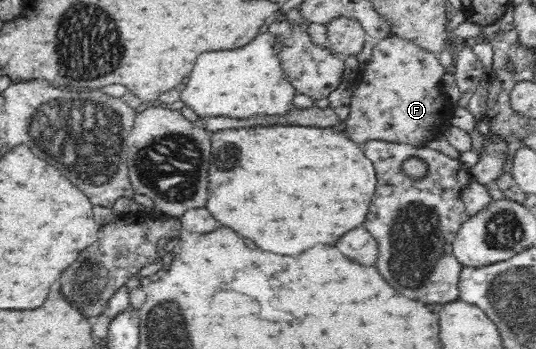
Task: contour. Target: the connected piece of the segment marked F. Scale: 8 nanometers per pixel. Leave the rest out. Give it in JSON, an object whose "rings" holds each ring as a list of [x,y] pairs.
{"rings":[[[394,34],[384,40],[375,41],[370,60],[361,64],[360,75],[352,87],[350,112],[345,120],[346,136],[354,142],[384,140],[420,148],[441,133],[443,127],[450,125],[454,104],[441,84],[445,70],[437,55],[422,49],[412,40]]]}

